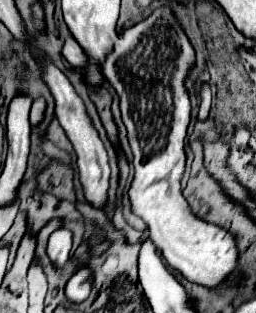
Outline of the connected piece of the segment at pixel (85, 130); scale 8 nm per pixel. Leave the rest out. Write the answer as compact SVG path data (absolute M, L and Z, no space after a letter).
M53 65L45 67L43 73L43 81L47 83L47 87L51 89L53 97L55 97L55 105L57 105L57 121L61 123L61 127L65 129L69 141L73 143L73 149L77 153L77 169L79 169L79 179L81 185L85 189L85 199L95 205L95 207L103 207L105 199L107 199L107 187L109 187L109 163L107 163L107 151L99 139L97 129L93 127L91 117L87 115L85 103L83 99L77 95L77 91L73 89L73 85L69 83L69 79Z

